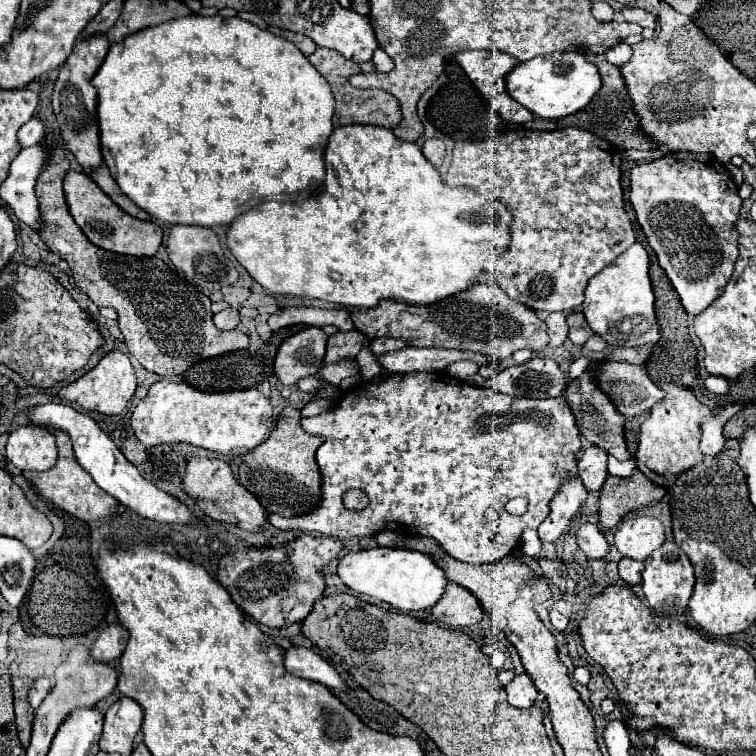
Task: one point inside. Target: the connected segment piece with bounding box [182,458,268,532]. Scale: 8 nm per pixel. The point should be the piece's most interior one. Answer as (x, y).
(210, 482)

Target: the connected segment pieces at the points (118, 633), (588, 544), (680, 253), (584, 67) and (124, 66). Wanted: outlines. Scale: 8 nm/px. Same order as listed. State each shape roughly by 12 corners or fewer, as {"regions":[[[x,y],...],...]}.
{"regions":[[[120,624],[102,630],[90,648],[94,660],[110,664],[124,652],[128,632]],[[592,522],[580,524],[576,542],[588,558],[604,558],[608,542]],[[708,154],[632,168],[630,202],[682,306],[738,258],[742,198]],[[578,52],[516,64],[508,94],[546,120],[582,110],[602,82]],[[190,14],[112,44],[102,158],[166,224],[322,188],[334,98]]]}

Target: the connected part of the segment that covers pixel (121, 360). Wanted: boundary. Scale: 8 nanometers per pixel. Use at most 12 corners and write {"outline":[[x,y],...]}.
{"outline":[[120,350],[104,358],[60,398],[116,416],[136,390]]}

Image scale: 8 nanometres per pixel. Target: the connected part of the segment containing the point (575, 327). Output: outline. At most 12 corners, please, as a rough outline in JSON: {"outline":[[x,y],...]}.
{"outline":[[582,312],[566,316],[568,338],[582,344],[594,334]]}

